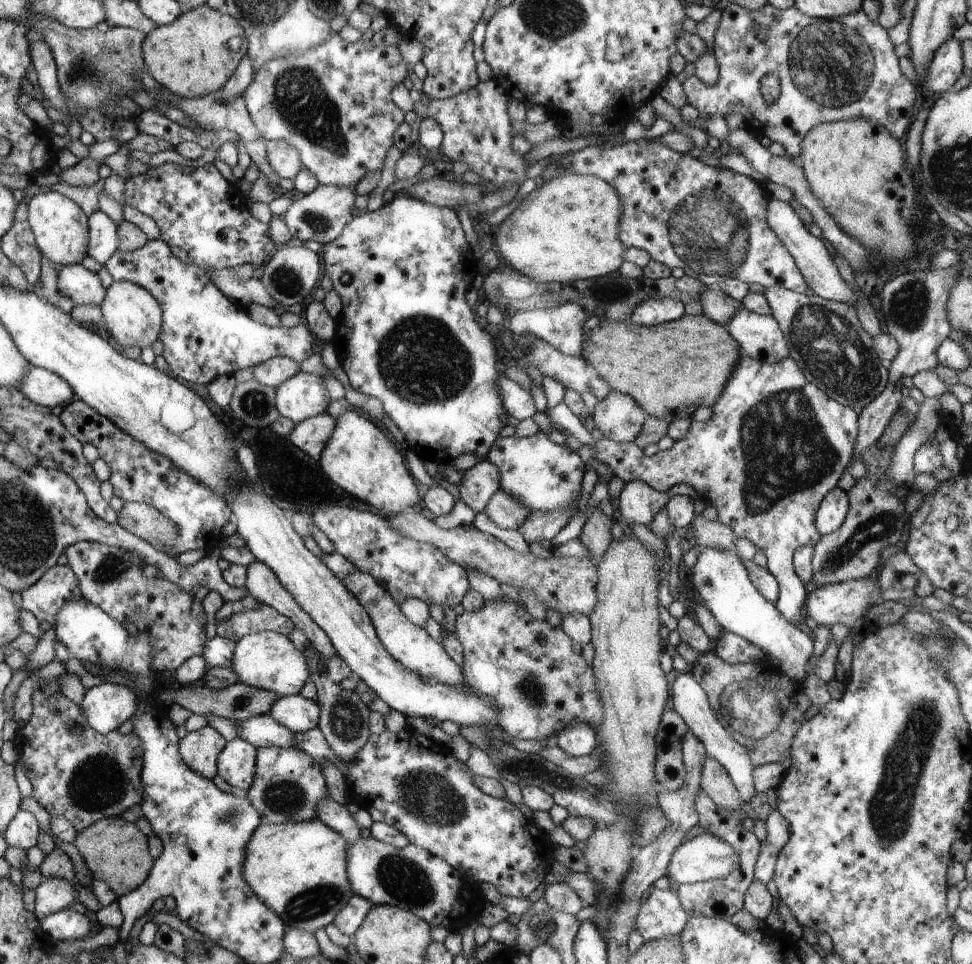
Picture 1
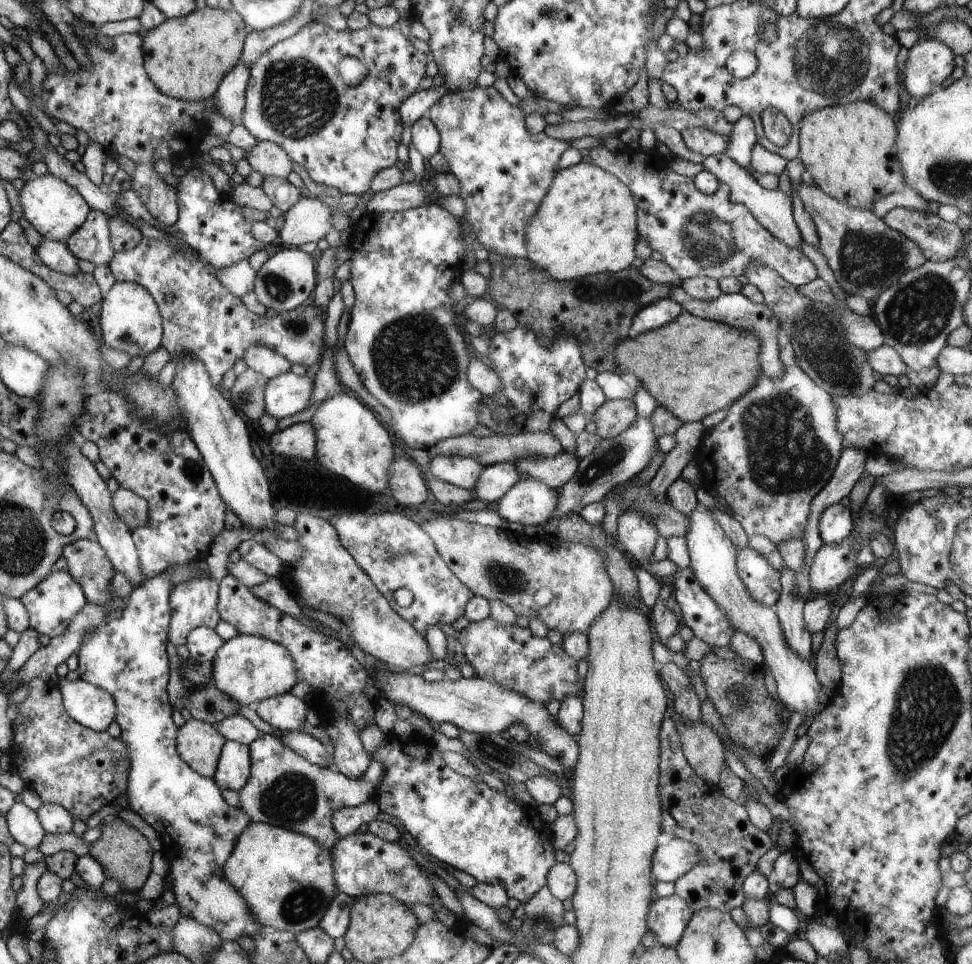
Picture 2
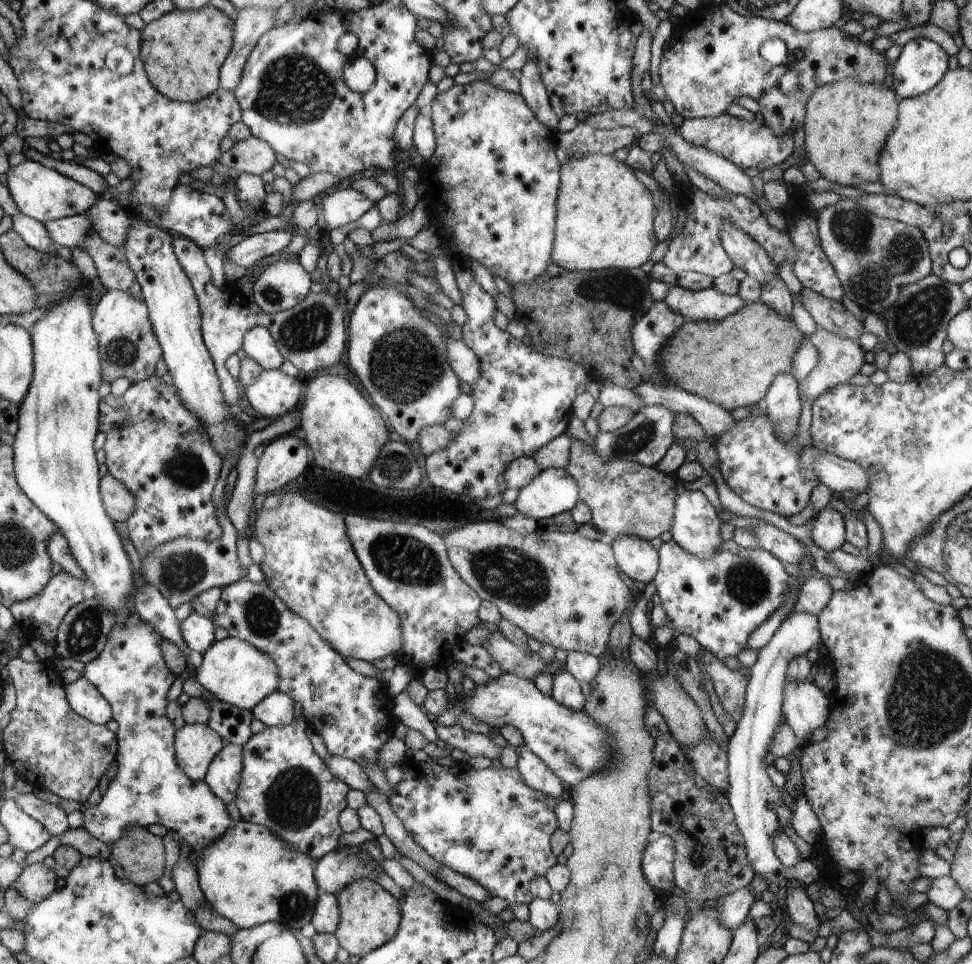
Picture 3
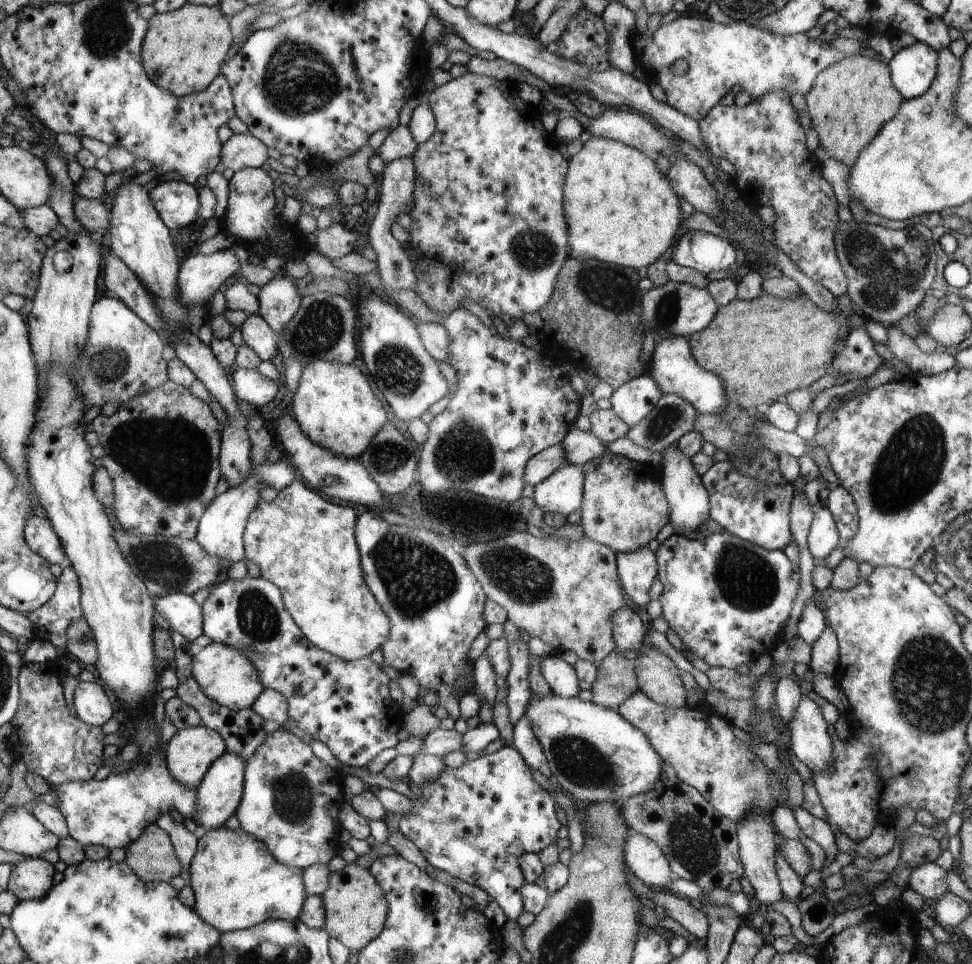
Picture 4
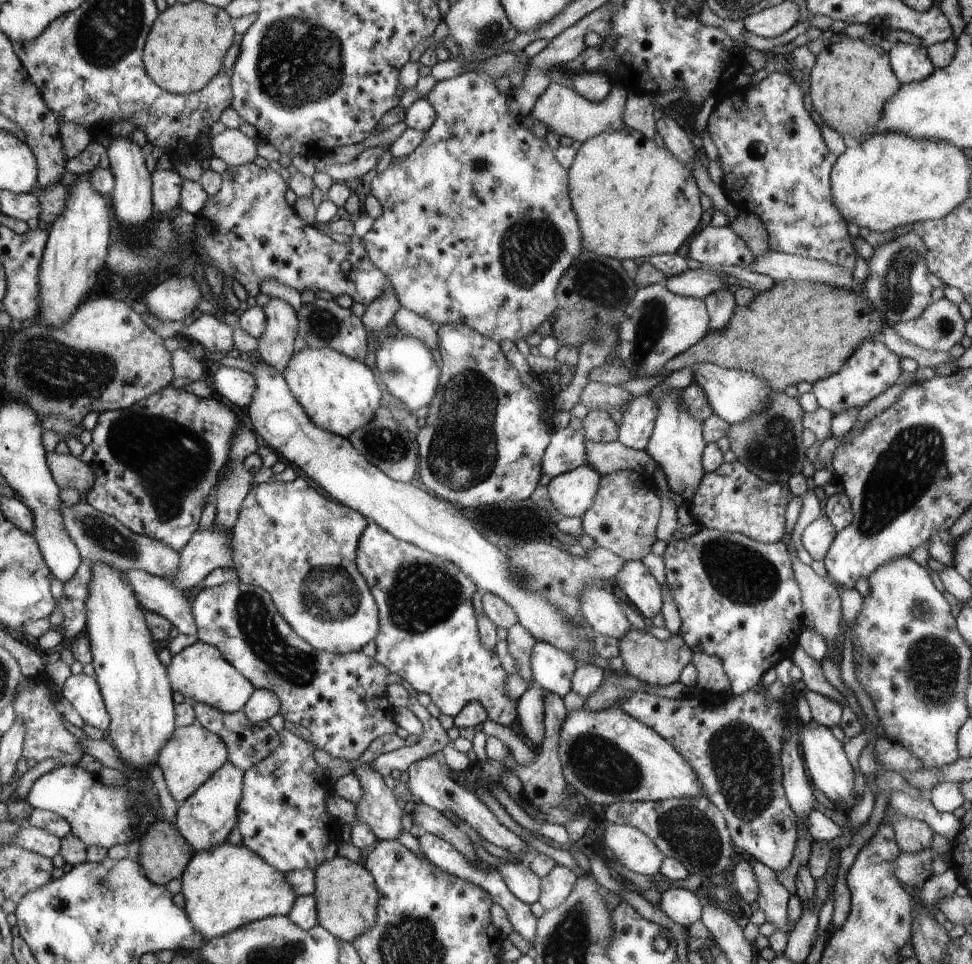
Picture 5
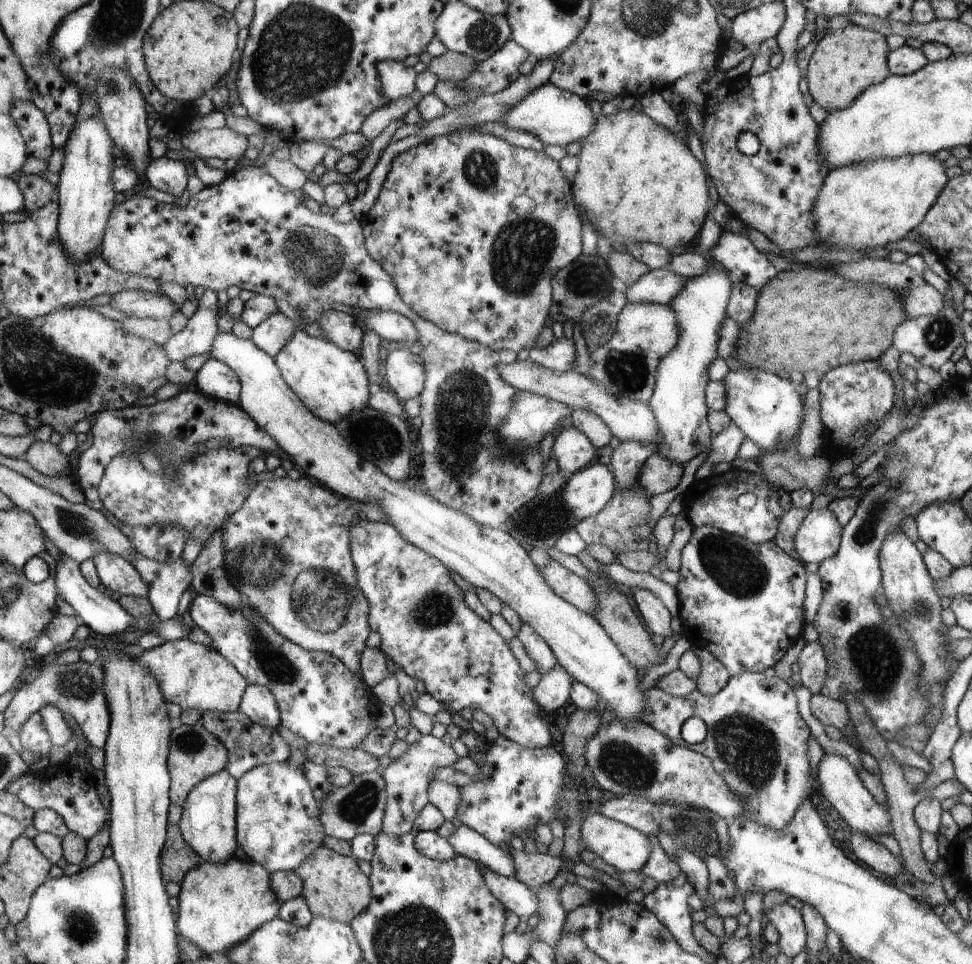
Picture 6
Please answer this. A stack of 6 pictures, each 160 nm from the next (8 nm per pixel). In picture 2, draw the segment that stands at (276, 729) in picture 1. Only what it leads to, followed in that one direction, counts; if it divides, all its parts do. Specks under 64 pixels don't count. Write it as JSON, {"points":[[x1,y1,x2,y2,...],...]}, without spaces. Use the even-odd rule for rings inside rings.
{"points":[[284,731,284,734,278,736,288,748,304,756,306,760,320,766,320,768,329,768,334,762,334,750,328,745,324,745,311,735,300,731]]}

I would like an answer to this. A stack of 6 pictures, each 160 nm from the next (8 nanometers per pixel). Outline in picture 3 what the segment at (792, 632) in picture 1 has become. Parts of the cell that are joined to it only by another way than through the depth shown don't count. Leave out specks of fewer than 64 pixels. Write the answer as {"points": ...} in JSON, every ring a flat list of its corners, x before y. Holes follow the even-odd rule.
{"points":[[680,490,676,494,674,519,670,533,673,536,673,542,684,548,686,552,694,556,702,556,704,560,708,556,714,556,714,552,720,548,722,538,720,538,720,527,723,522,716,514,714,506,710,500,700,490],[810,678,790,680,784,686,785,722,791,728,801,747,812,744,809,737,814,730,826,724,832,705,827,697]]}

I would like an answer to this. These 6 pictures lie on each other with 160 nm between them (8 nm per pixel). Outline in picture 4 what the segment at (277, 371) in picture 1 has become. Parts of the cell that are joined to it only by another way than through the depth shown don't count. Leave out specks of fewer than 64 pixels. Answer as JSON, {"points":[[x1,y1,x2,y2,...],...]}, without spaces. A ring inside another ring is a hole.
{"points":[[250,314,240,326,242,339,261,361,279,362,277,336,258,314]]}

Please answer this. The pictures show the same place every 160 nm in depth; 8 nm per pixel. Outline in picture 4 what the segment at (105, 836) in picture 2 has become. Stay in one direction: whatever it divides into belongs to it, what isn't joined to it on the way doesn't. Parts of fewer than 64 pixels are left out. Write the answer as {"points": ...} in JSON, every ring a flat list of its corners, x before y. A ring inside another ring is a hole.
{"points":[[155,823,150,824,137,840,126,846,125,864,146,883,169,883,174,877,188,875,182,870,170,838]]}

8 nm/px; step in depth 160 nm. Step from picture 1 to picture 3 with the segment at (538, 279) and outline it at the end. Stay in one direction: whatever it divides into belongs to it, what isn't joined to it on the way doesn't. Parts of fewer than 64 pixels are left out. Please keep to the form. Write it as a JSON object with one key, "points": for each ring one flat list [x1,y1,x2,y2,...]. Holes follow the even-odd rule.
{"points":[[585,154,582,158,571,157,562,166,561,193,558,196,558,230,553,244,552,261,566,270,631,270,648,267,654,248,659,243,655,239,653,222,657,215,657,205,650,188,642,184,634,174,634,168,619,161,614,154]]}

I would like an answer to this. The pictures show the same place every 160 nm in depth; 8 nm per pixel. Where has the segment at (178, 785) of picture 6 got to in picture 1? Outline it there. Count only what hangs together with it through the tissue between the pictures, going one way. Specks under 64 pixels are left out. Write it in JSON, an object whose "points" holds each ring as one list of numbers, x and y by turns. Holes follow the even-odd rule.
{"points":[[207,725,182,738,181,753,191,769,212,780,217,774,217,759,227,742,217,729]]}

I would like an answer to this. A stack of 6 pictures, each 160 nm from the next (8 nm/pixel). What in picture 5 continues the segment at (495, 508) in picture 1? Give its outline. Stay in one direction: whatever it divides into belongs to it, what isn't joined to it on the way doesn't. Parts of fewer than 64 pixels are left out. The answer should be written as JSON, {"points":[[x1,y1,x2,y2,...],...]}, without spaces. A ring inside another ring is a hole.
{"points":[[590,465,556,476,546,488,560,517,580,517,592,508,601,487,602,475]]}

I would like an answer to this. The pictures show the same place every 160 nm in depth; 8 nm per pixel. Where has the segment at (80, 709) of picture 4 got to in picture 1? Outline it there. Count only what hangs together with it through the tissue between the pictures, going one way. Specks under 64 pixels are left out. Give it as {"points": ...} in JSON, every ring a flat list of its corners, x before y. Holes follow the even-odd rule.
{"points":[[104,683,89,688,79,704,87,716,86,722,96,732,107,735,110,731,116,731,122,724,133,718,139,707,139,700,135,692,125,685,115,683]]}

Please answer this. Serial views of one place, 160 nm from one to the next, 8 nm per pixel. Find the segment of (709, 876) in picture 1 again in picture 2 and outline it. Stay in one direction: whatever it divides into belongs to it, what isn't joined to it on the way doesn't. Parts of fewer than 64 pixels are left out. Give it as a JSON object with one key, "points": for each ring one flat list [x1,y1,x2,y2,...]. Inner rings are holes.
{"points":[[680,838,670,840,668,844,659,846,654,854,652,872,658,882,675,882,686,875,692,866,700,860,700,852,694,844]]}

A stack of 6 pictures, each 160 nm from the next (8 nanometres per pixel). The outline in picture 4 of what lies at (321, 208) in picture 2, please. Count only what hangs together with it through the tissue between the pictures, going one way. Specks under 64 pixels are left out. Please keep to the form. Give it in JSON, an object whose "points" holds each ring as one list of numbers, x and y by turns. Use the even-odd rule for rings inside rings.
{"points":[[235,247,214,252,210,256,198,253,188,257,178,270,182,304,189,309,197,304,207,305,224,282,240,273,240,266]]}

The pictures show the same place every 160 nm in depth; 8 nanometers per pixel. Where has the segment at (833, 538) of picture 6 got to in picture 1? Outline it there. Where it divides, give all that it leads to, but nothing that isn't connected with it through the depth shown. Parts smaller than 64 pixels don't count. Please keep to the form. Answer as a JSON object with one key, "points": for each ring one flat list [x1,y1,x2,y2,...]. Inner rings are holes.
{"points":[[834,488,823,500,815,513,815,526,821,536,831,534,842,526,849,510,847,492]]}

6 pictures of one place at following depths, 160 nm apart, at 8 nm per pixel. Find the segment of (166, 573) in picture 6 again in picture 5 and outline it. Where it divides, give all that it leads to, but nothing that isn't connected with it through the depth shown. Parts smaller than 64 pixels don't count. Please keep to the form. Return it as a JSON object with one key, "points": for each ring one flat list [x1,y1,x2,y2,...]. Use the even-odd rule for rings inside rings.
{"points":[[210,524,208,528,198,528,193,538,180,552,180,562,175,567,178,572,174,580,166,580,178,590,192,589,217,568,232,567,232,534]]}

